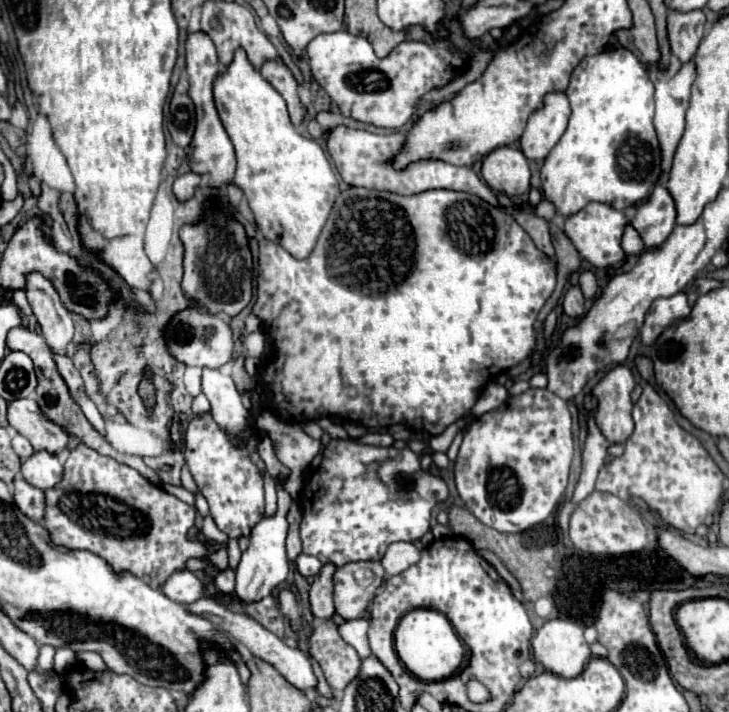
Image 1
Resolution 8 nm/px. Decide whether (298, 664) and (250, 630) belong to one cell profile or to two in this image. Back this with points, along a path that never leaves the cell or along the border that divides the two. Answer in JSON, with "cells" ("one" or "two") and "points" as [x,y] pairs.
{"cells":"one","points":[[261,632]]}

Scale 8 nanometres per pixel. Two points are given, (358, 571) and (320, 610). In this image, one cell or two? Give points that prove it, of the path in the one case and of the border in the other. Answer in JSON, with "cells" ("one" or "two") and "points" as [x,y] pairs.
{"cells":"two","points":[[335,613],[335,602],[333,599],[335,584],[333,581],[333,575],[335,574],[337,567]]}

